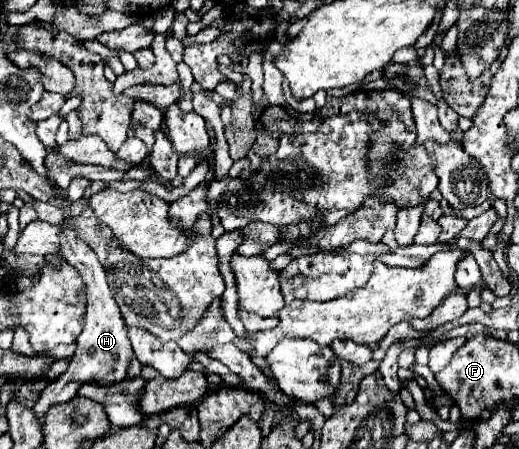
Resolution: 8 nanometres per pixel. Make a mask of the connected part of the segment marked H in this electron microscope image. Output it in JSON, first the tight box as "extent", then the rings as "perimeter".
{"extent":[33,218,135,422],"perimeter":[[[65,218],[65,222],[61,224],[61,252],[63,252],[65,260],[73,268],[77,268],[77,272],[81,274],[81,278],[87,286],[87,314],[85,314],[85,328],[77,338],[77,350],[75,350],[75,356],[73,356],[67,372],[63,372],[57,380],[51,380],[45,386],[45,392],[41,392],[37,404],[33,406],[39,422],[43,422],[43,416],[51,404],[69,402],[73,396],[77,396],[77,390],[87,382],[113,384],[113,382],[125,380],[127,366],[135,358],[129,338],[127,338],[127,328],[125,328],[121,312],[111,296],[105,272],[103,272],[95,252],[91,250],[91,246],[79,236],[75,226],[71,226],[67,220],[71,220],[71,218]]]}

